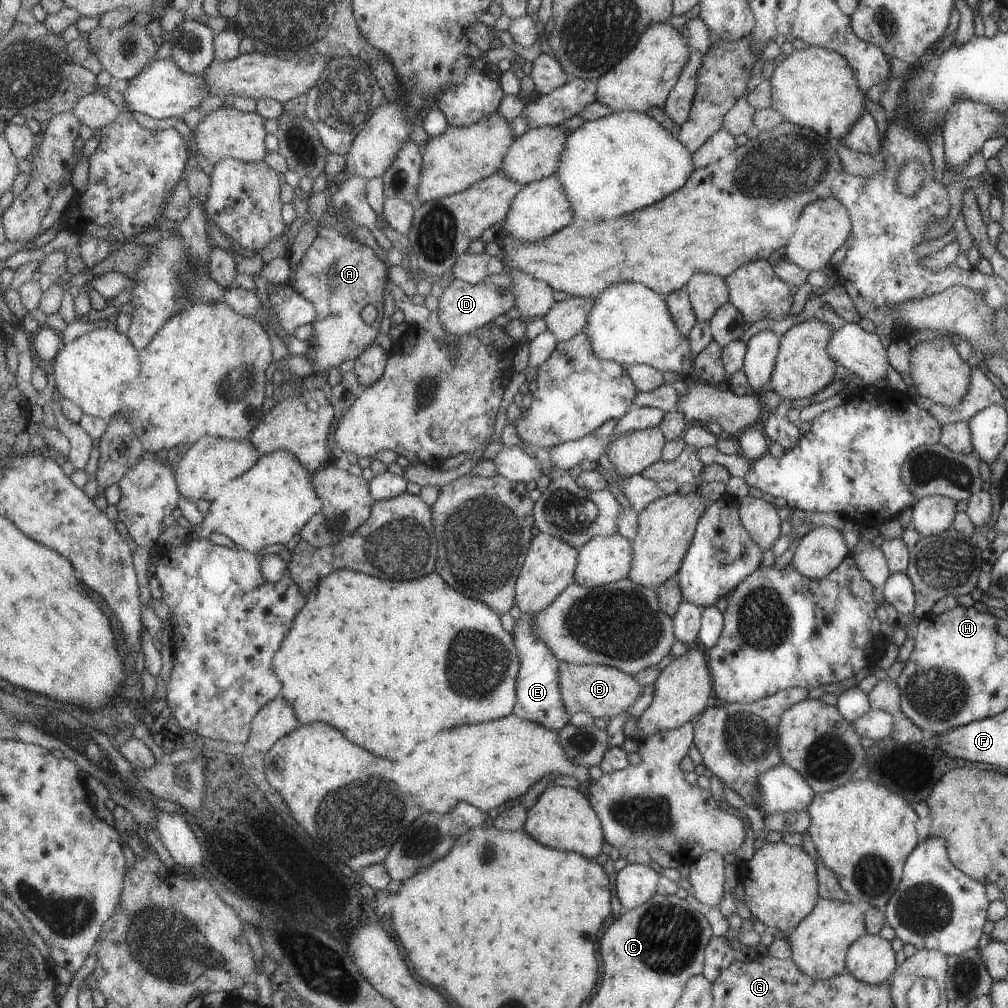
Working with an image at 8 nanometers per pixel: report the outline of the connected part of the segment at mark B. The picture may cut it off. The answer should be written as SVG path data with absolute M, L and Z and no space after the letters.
M561 662L558 665L558 687L561 688L561 700L569 712L583 711L593 718L609 718L620 715L627 711L643 695L643 688L629 673L621 672L610 666L601 665L576 665Z

